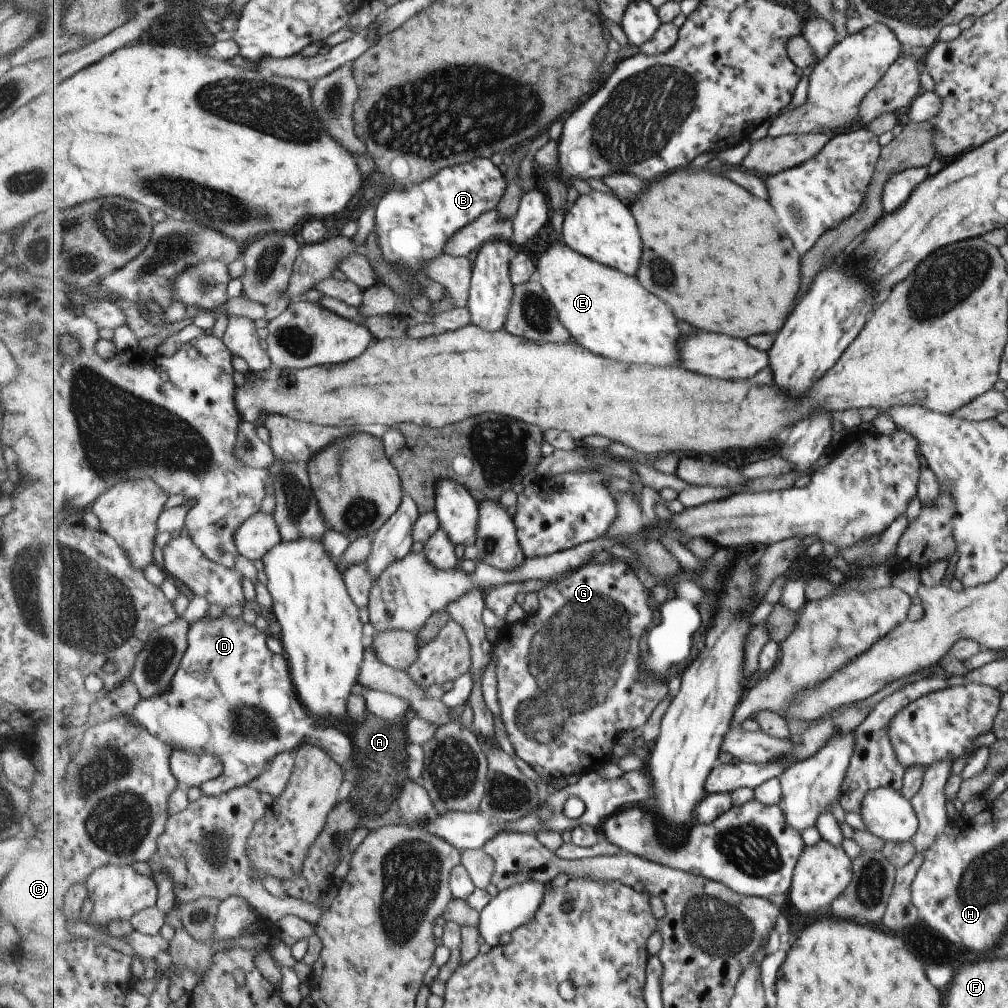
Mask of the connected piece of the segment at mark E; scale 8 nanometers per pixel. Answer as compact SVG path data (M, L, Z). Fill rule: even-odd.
M551 243L538 258L536 279L548 292L573 340L617 362L679 366L677 316L637 278L597 262L565 243Z

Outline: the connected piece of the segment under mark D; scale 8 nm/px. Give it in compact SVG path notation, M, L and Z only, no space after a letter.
M227 614L219 618L209 618L205 616L195 621L190 625L190 629L188 630L188 647L171 686L164 693L155 695L150 699L143 699L132 715L125 715L133 722L138 722L144 727L147 727L151 731L151 734L158 736L164 743L170 744L174 750L191 751L193 754L210 754L220 758L224 764L223 774L220 774L216 779L210 780L206 782L205 785L199 787L205 795L219 796L230 790L249 785L270 768L279 753L294 752L300 746L306 745L307 743L322 746L331 755L331 758L334 758L345 770L347 770L347 766L349 766L356 757L356 744L353 739L347 736L347 734L343 734L341 730L338 730L337 726L329 726L329 724L325 726L325 724L323 724L323 726L319 728L319 726L315 724L315 720L311 718L311 714L309 714L309 712L303 708L303 704L297 700L299 696L297 696L297 690L295 690L295 686L293 686L293 682L291 682L291 666L289 666L289 662L287 662L285 656L277 656L277 654L273 654L273 652L269 650L269 646L267 646L267 636L266 631L261 632L255 624L250 623L246 618L242 618L241 616L231 617L227 616Z

